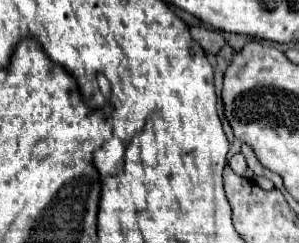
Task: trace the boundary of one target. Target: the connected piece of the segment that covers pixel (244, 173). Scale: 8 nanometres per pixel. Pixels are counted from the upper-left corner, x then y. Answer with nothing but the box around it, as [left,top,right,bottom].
[229,153,253,179]

